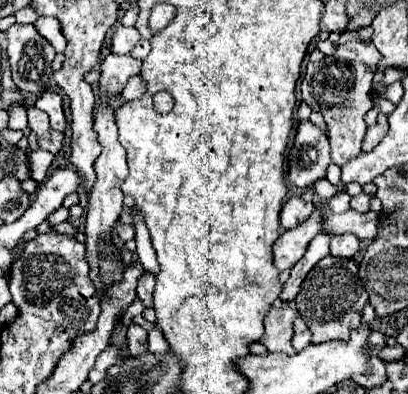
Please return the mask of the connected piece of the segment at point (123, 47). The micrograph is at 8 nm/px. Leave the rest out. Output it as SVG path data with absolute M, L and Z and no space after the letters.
M117 27L111 43L111 53L126 54L131 53L131 49L139 43L141 35L135 27Z

